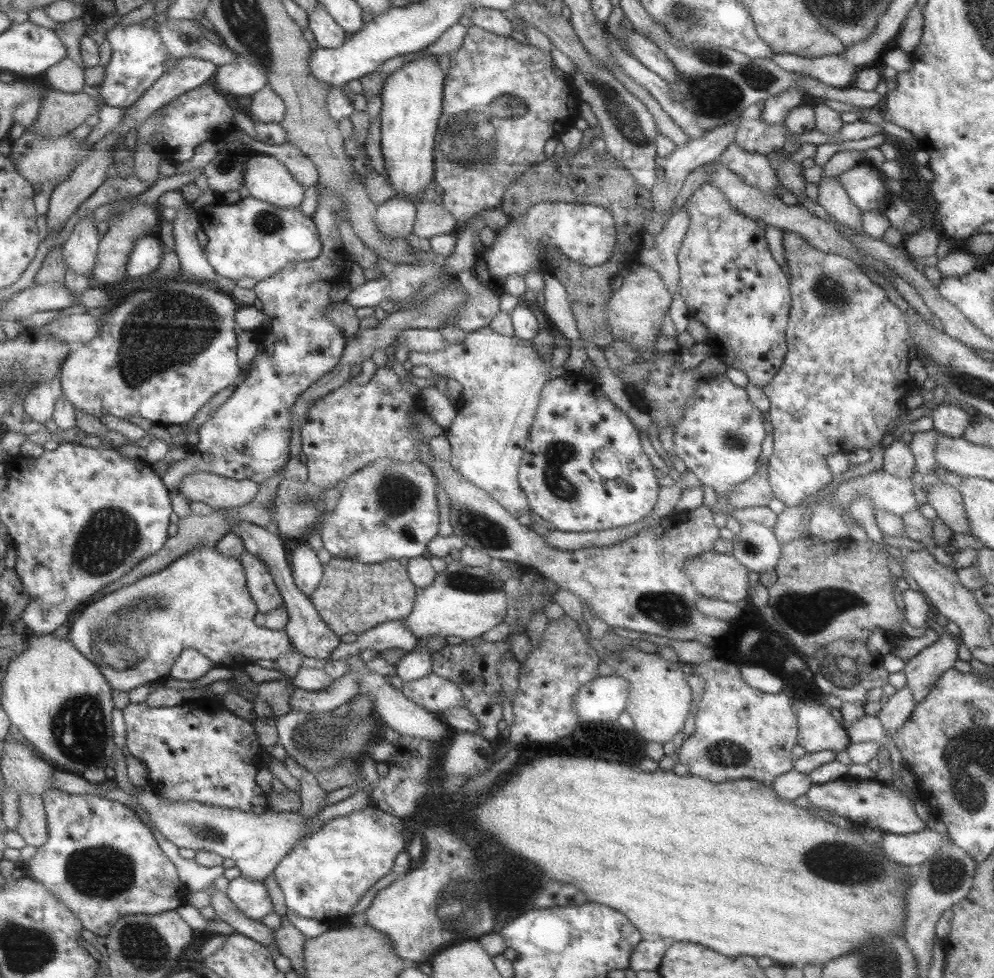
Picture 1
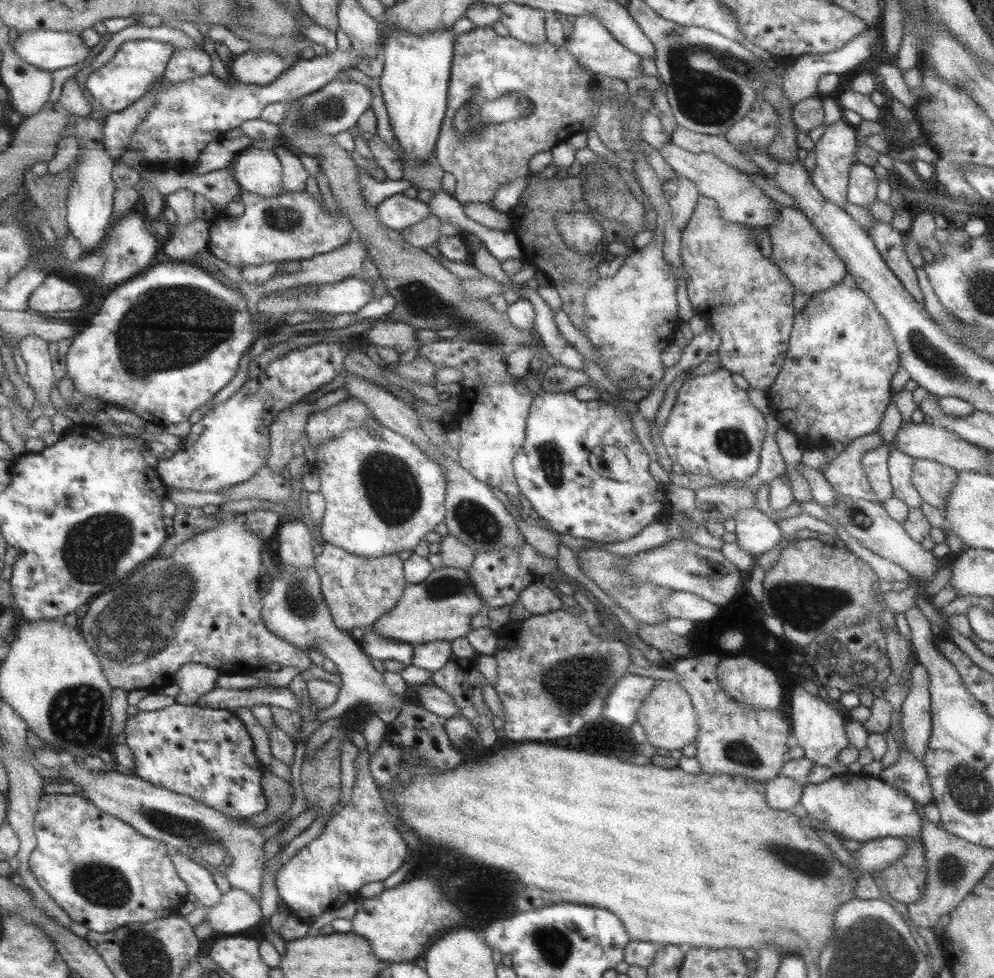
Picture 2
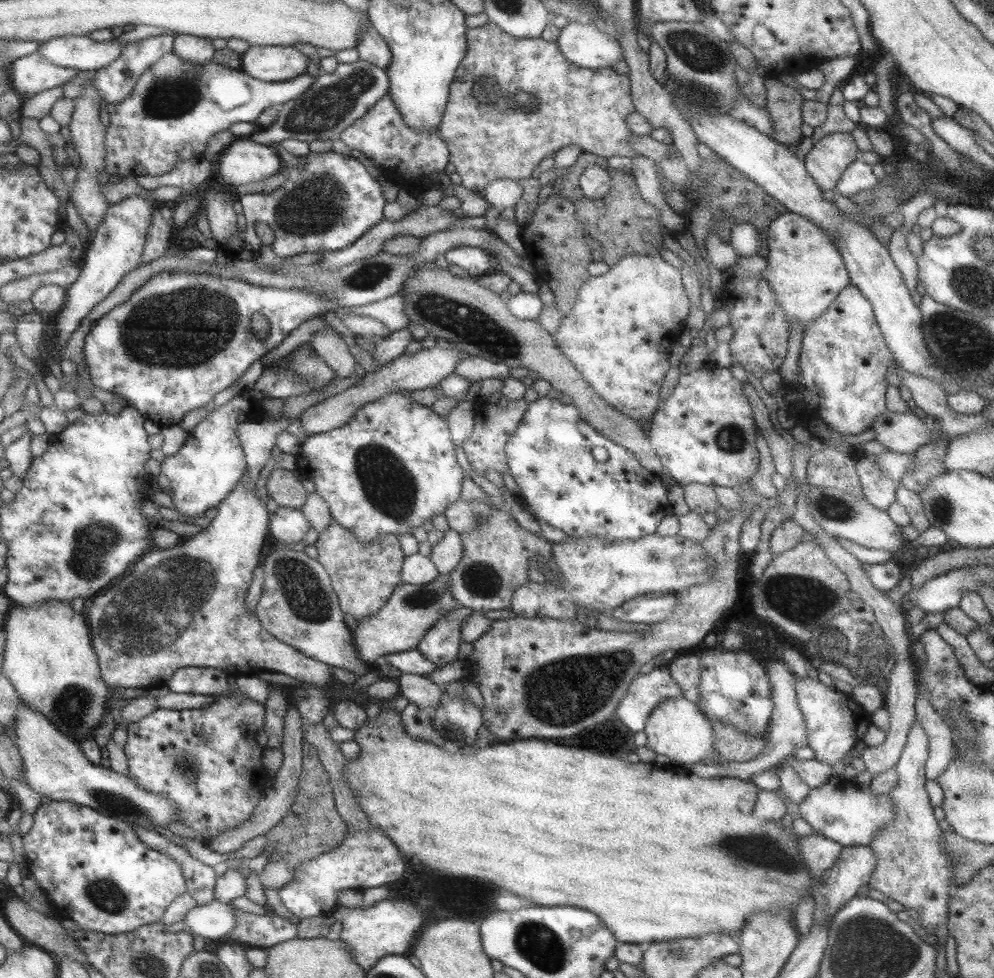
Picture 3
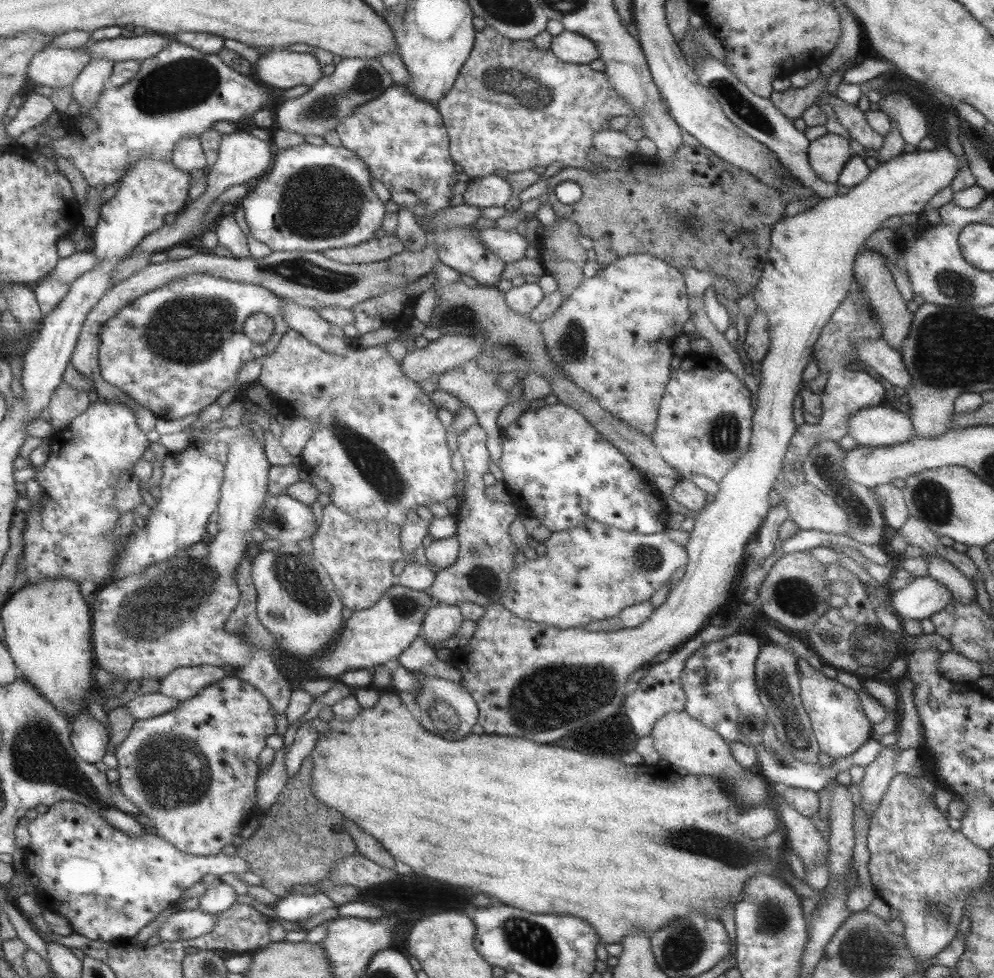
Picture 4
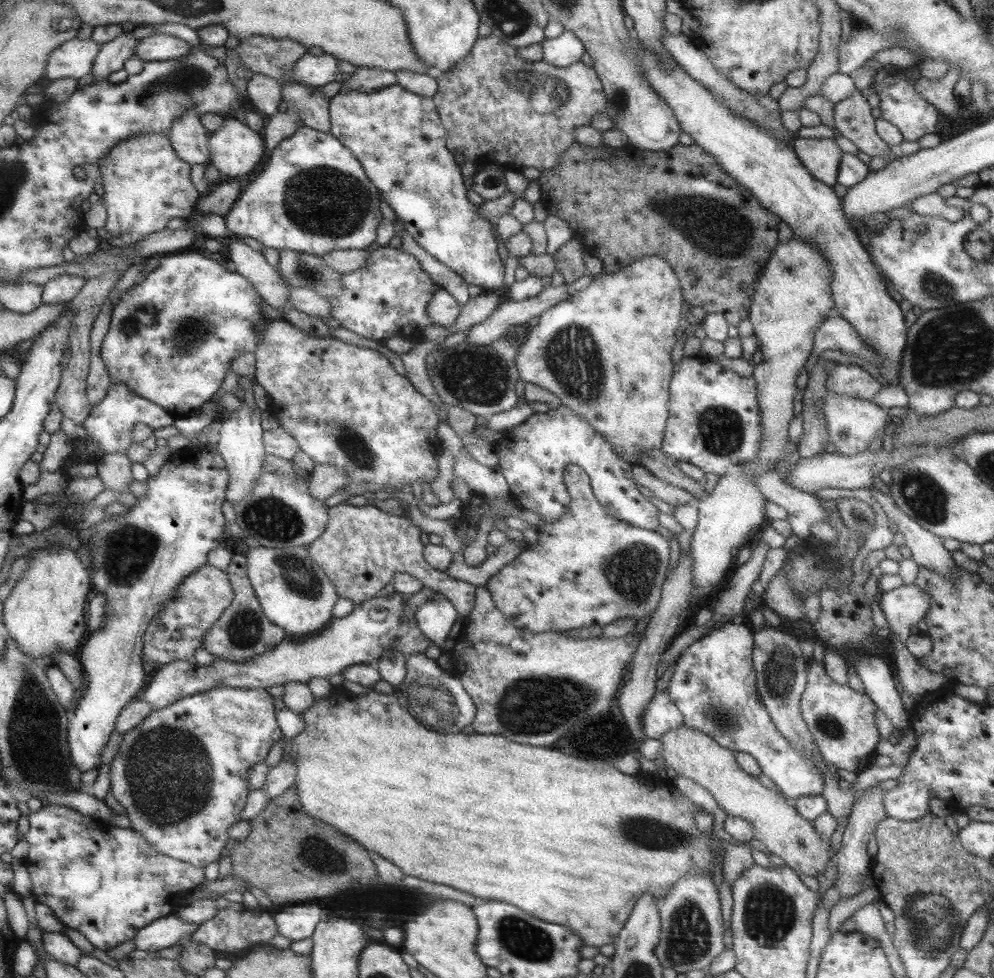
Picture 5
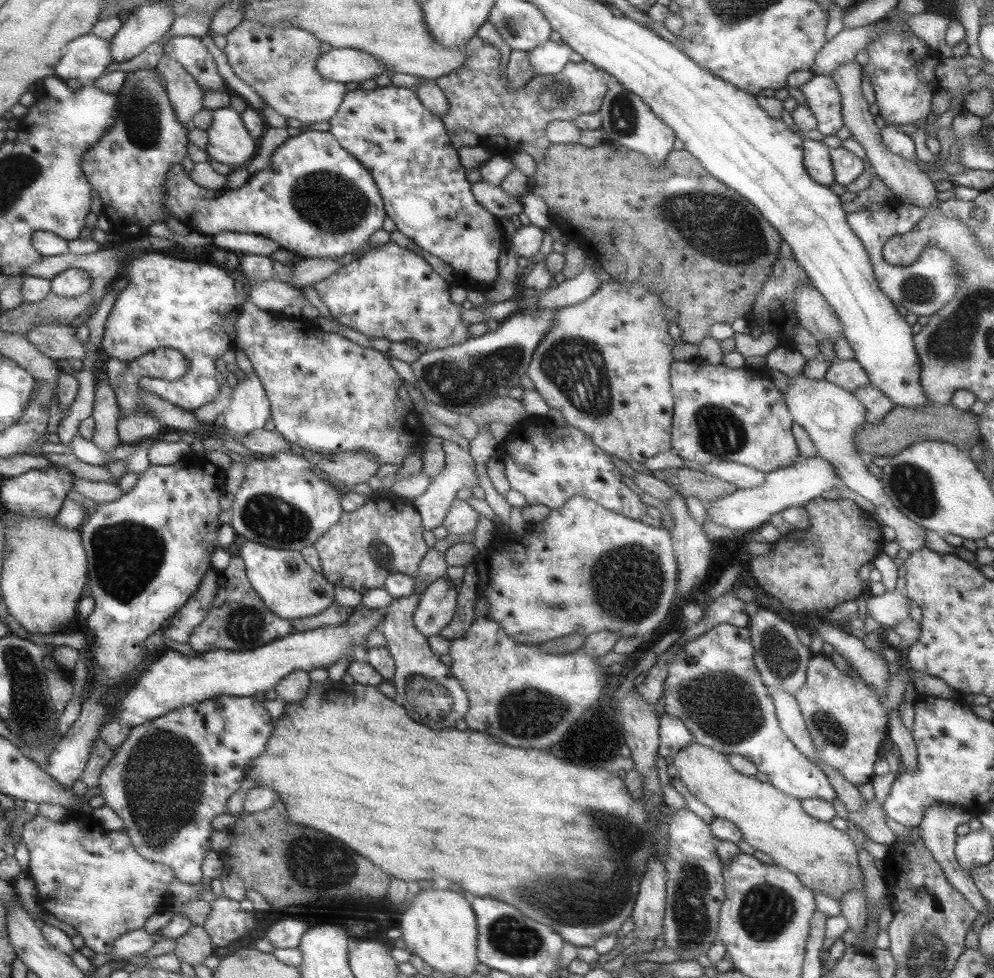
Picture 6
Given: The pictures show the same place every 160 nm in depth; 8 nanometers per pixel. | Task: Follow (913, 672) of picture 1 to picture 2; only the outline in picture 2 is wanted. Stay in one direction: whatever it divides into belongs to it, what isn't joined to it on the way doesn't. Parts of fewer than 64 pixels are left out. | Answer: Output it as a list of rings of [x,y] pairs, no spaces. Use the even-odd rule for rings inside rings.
[[[915,662],[910,669],[911,687],[905,693],[900,715],[907,750],[917,762],[923,762],[931,734],[930,694],[927,669]]]

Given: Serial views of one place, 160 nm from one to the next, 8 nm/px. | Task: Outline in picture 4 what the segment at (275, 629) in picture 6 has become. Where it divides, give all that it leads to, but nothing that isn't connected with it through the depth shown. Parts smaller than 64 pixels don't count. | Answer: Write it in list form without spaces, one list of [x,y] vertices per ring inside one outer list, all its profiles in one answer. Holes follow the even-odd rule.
[[[241,559],[237,570],[233,573],[236,585],[240,590],[239,600],[224,622],[224,629],[234,635],[239,635],[252,646],[252,657],[249,659],[249,662],[246,662],[243,666],[233,666],[235,677],[240,678],[243,682],[247,682],[247,684],[259,690],[259,693],[271,705],[271,711],[274,714],[280,715],[285,713],[287,709],[292,689],[287,684],[287,679],[278,669],[274,660],[275,654],[279,652],[277,643],[271,634],[269,634],[269,631],[258,621],[256,615],[257,593],[252,584],[251,573],[251,561]]]

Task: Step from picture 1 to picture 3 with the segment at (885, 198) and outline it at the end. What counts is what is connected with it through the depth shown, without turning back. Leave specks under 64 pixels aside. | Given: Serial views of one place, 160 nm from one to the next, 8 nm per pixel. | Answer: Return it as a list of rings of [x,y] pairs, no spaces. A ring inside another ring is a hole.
[[[858,157],[847,165],[834,190],[841,196],[851,198],[859,190],[875,187],[877,183],[878,178],[873,174],[872,166]]]

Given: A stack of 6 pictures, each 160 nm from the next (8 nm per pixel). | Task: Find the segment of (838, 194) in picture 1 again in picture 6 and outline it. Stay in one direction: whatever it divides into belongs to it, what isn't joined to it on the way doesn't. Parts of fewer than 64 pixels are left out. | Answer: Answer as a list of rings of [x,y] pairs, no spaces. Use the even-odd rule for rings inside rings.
[[[805,136],[802,139],[802,163],[807,174],[819,184],[833,184],[834,172],[829,154],[830,148],[822,141],[811,140]]]

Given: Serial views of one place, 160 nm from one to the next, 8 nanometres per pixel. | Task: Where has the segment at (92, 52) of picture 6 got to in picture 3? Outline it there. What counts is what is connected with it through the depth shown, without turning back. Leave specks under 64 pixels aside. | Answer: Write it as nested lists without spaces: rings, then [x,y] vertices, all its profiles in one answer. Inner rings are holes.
[[[38,52],[31,53],[10,62],[10,88],[22,100],[31,98],[42,90],[65,84],[79,70],[63,68],[47,62]]]

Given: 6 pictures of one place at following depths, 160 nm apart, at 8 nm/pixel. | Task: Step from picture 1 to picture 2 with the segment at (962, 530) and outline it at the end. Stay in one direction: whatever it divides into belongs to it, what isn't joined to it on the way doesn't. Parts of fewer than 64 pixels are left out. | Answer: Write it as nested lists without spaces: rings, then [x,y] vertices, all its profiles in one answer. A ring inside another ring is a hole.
[[[915,458],[910,480],[923,501],[939,510],[944,510],[944,502],[951,493],[957,473],[950,466]]]

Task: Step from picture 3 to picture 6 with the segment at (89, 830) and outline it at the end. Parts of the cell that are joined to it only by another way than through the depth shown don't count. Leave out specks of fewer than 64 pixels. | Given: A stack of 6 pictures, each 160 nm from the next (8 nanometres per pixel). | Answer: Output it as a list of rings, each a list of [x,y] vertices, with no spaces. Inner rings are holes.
[[[33,816],[22,824],[21,840],[29,853],[28,872],[36,892],[36,904],[41,910],[57,917],[57,920],[72,926],[89,947],[102,959],[113,948],[115,939],[130,930],[143,929],[145,920],[152,914],[167,913],[173,898],[167,892],[167,885],[175,880],[172,870],[164,864],[143,858],[123,831],[108,832],[93,819],[59,820],[51,822],[43,816]]]

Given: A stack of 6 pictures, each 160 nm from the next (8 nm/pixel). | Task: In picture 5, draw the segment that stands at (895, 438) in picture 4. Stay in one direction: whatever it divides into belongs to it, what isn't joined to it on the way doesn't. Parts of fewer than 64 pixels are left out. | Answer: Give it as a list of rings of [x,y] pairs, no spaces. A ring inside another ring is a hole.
[[[827,392],[822,400],[822,411],[826,420],[826,427],[829,433],[829,440],[836,452],[844,457],[856,455],[864,451],[866,446],[876,436],[880,436],[889,424],[887,409],[877,406],[873,401],[864,398],[855,398],[845,394],[832,394]]]

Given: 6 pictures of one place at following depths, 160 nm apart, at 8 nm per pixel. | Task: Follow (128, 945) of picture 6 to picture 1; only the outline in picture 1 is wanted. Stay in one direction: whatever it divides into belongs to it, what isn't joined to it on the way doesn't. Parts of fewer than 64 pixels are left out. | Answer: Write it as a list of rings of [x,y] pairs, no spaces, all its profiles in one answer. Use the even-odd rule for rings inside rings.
[[[239,875],[228,880],[225,892],[235,908],[251,920],[259,921],[272,911],[273,905],[263,881],[252,881]]]

